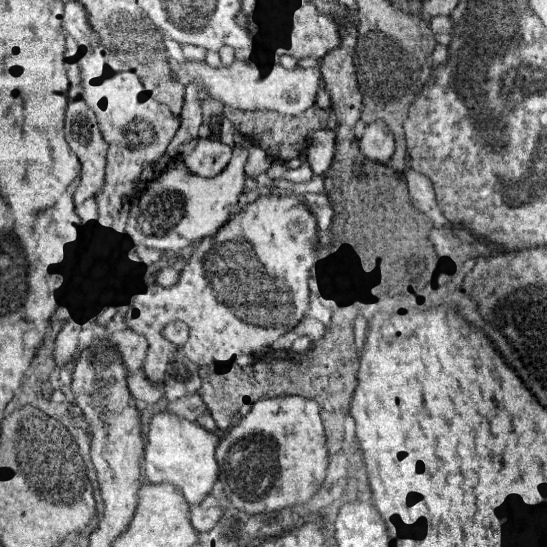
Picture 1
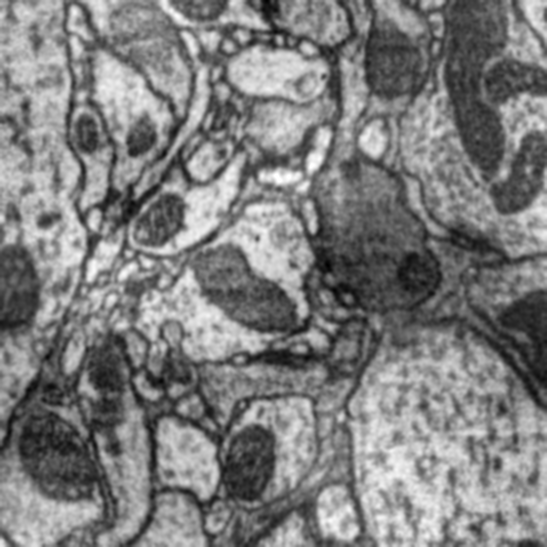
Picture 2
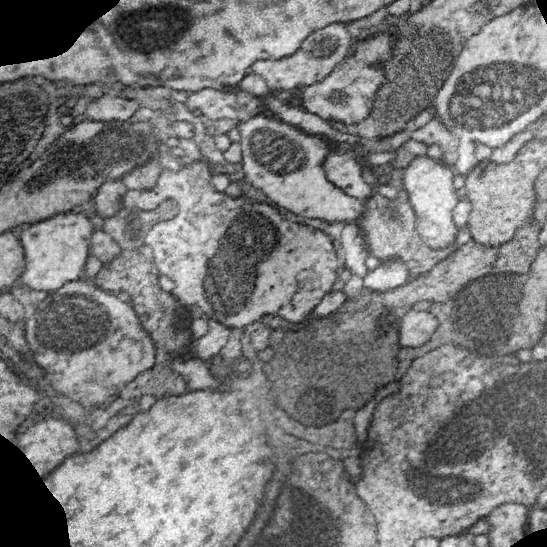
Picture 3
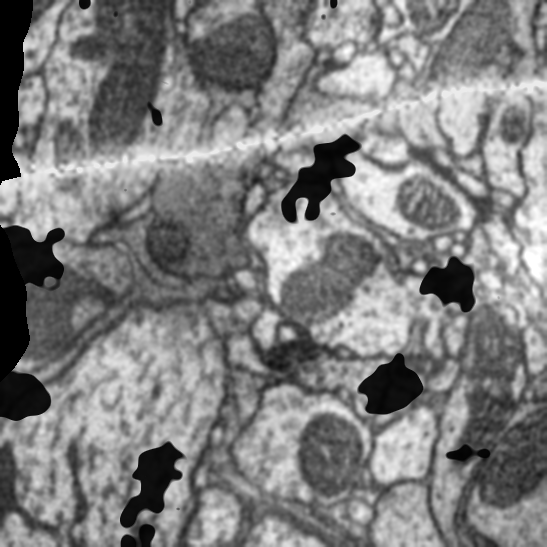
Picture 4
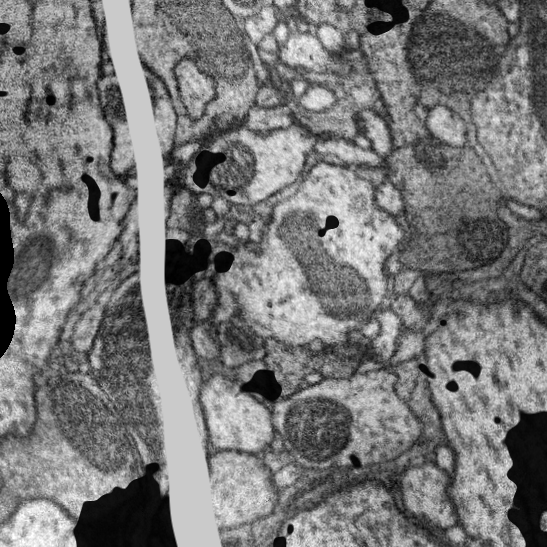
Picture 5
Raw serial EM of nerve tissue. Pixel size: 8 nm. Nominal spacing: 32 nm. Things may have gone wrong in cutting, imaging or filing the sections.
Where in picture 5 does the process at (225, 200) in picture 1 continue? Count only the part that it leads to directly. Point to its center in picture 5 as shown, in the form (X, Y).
(244, 165)

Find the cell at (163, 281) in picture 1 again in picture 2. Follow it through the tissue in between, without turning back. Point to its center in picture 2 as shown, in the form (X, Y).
(165, 280)

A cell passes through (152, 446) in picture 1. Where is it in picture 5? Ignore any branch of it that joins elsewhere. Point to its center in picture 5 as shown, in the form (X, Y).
(239, 421)

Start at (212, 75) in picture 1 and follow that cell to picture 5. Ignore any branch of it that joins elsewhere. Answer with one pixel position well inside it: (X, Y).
(305, 52)

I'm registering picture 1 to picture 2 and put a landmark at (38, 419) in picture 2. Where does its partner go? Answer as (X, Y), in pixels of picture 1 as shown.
(31, 417)

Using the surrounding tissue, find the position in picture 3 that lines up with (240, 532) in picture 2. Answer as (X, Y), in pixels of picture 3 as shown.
(2, 334)

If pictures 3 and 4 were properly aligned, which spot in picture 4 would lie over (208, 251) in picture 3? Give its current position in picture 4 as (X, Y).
(360, 303)

